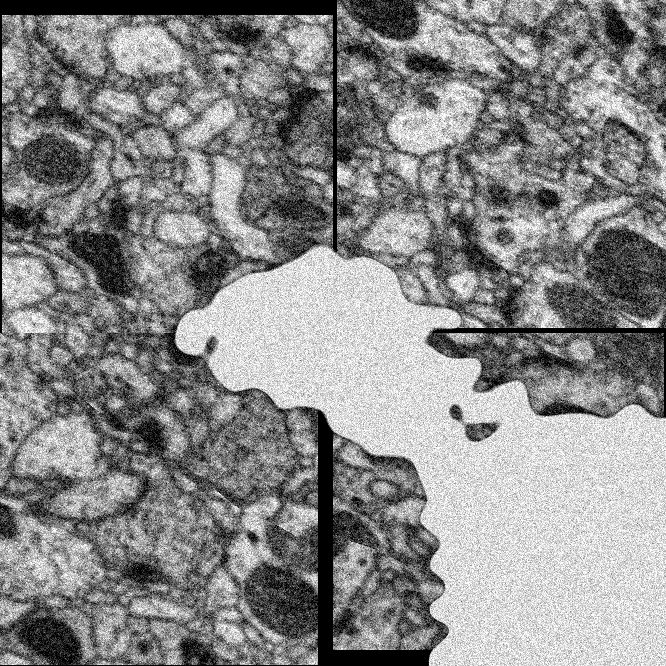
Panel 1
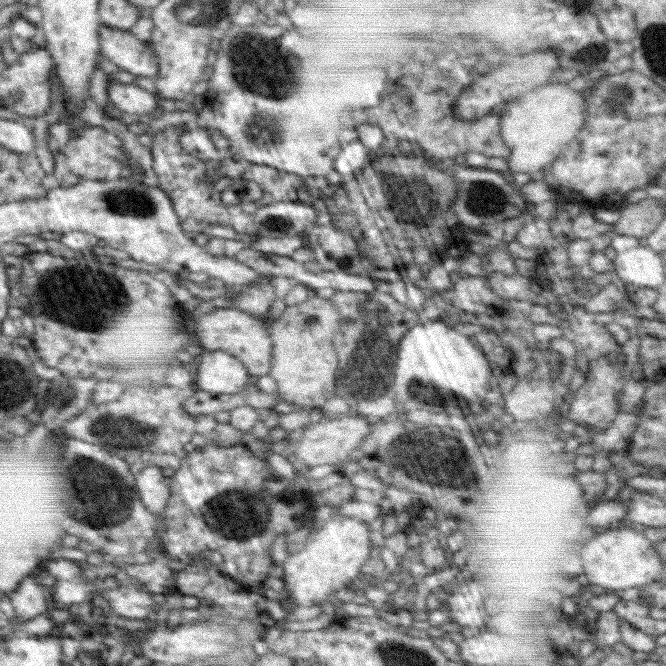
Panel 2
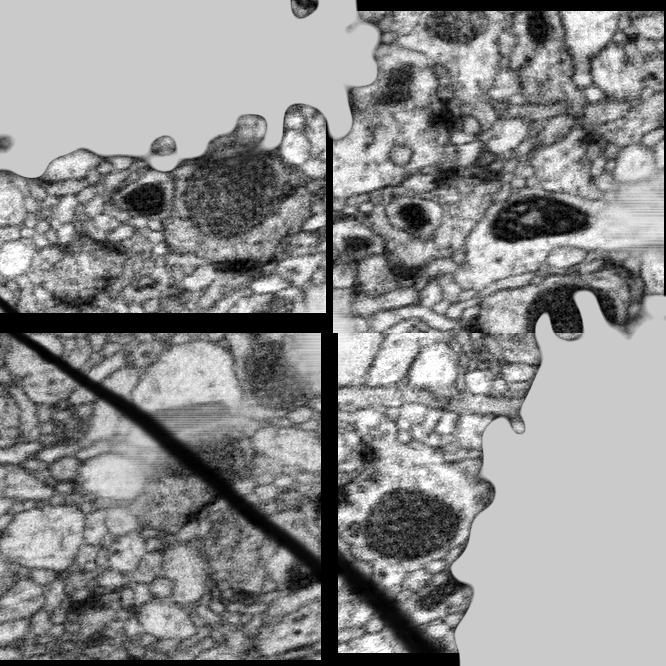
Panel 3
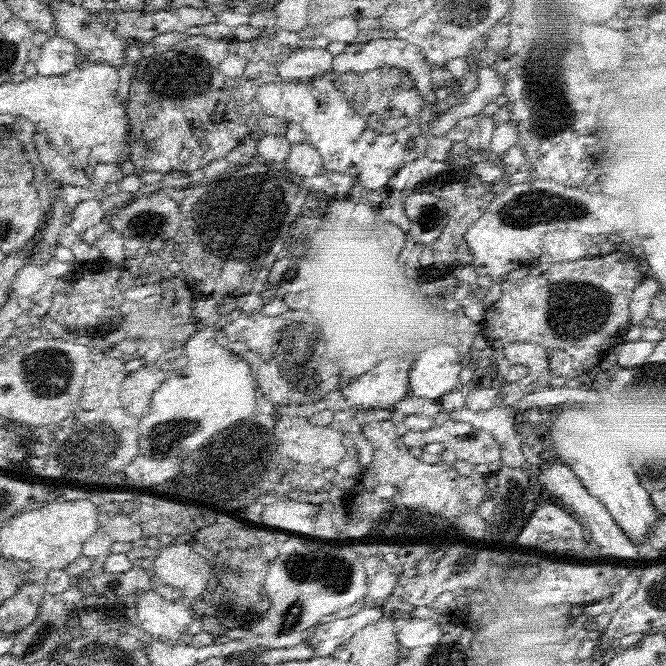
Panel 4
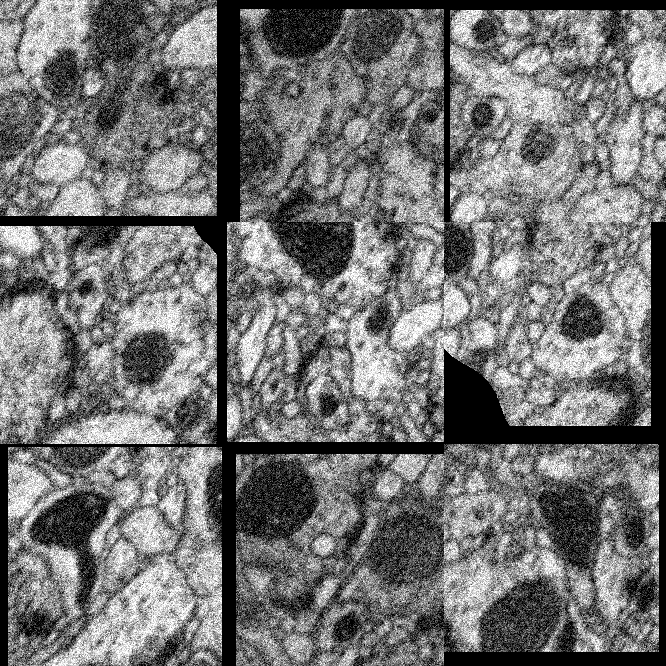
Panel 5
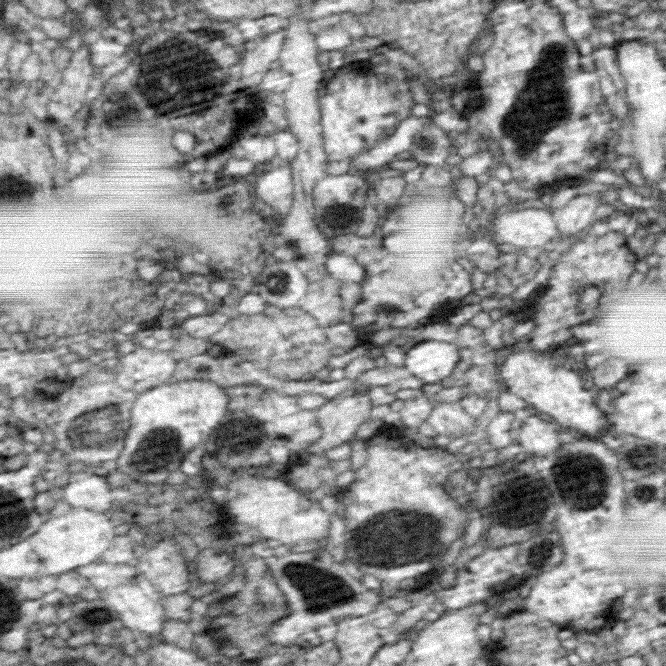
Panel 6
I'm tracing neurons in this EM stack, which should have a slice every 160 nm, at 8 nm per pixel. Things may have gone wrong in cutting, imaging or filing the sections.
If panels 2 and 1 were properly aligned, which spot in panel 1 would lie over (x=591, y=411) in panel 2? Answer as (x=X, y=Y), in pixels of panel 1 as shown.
(x=125, y=204)

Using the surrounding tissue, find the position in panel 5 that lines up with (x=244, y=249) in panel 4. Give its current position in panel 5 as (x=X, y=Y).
(x=438, y=561)

